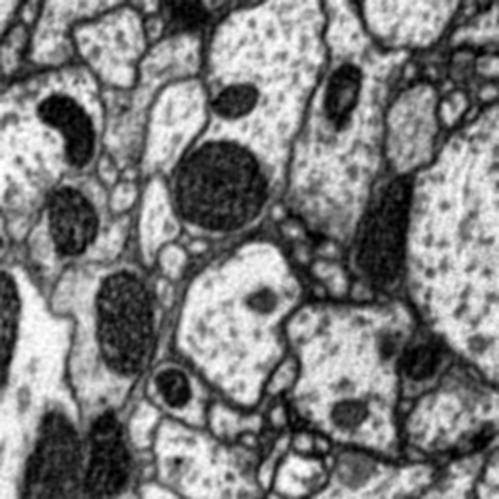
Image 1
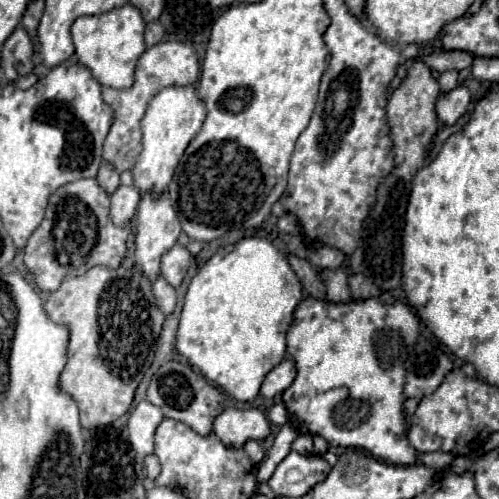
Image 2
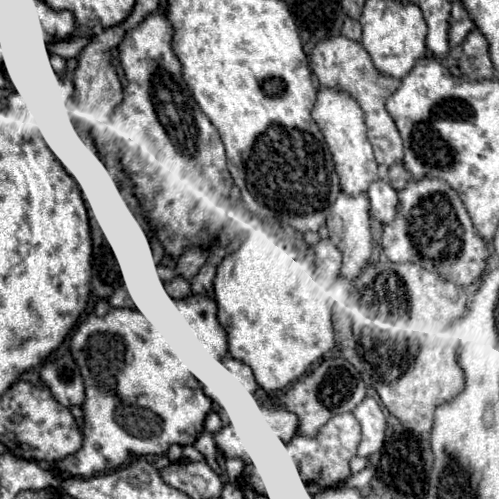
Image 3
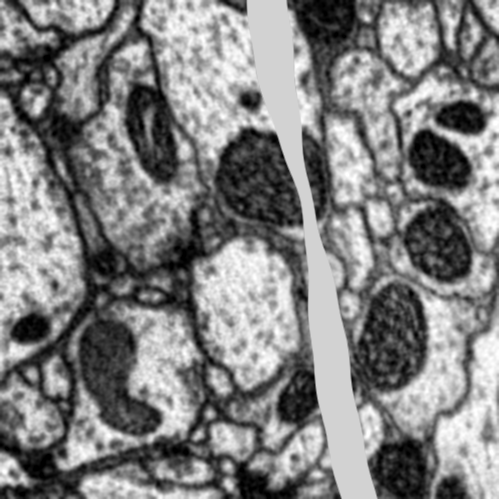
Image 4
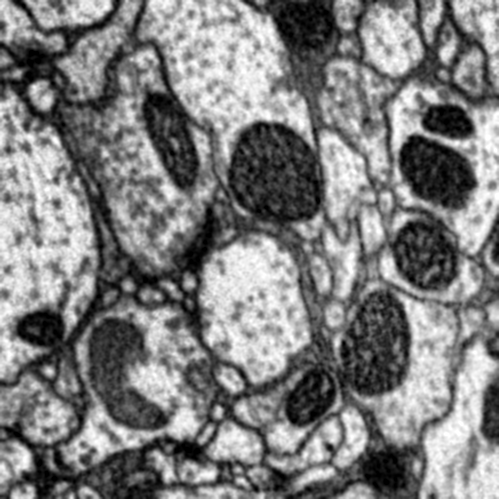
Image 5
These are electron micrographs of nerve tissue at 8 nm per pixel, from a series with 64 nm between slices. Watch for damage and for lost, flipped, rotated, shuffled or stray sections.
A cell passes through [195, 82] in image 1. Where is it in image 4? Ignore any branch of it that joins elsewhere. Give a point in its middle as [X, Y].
[351, 178]

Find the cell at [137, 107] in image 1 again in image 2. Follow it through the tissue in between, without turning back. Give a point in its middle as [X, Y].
[173, 64]

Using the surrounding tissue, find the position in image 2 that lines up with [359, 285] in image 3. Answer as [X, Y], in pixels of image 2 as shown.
[145, 293]

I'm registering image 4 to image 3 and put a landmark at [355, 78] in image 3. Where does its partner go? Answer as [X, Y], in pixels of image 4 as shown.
[365, 84]

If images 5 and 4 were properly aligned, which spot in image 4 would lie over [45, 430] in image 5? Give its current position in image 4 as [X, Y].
[25, 433]

